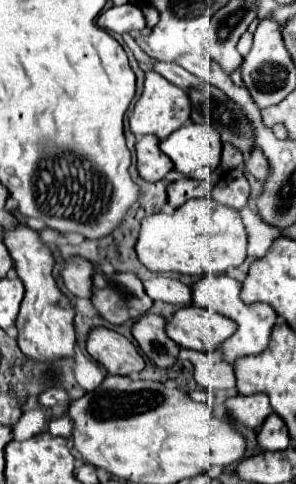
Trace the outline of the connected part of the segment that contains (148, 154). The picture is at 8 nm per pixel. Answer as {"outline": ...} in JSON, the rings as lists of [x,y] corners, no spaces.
{"outline":[[[142,136],[136,142],[136,160],[140,176],[148,182],[158,182],[174,170],[168,156],[158,148],[158,140],[154,136]]]}

